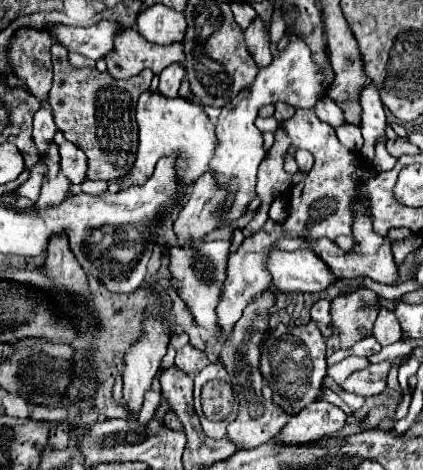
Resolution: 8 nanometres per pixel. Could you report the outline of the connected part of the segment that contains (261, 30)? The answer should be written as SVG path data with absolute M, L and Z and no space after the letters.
M257 16L249 28L245 30L245 42L247 42L247 50L253 56L253 60L259 66L267 66L271 62L271 46L269 46L269 28L265 26L265 22L261 20L261 16Z

